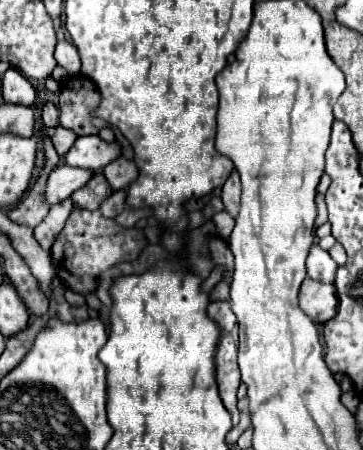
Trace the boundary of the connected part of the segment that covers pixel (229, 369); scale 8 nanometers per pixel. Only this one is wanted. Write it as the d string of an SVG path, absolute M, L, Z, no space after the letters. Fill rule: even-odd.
M223 334L219 340L219 348L215 354L215 366L217 366L217 384L219 394L233 416L233 424L239 422L239 410L237 410L237 388L241 384L239 366L237 366L237 344L231 334Z

